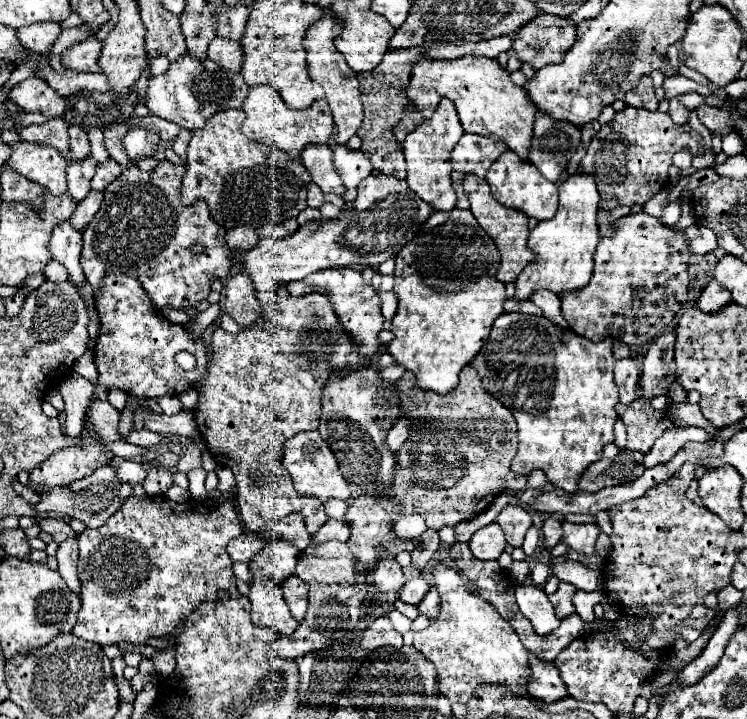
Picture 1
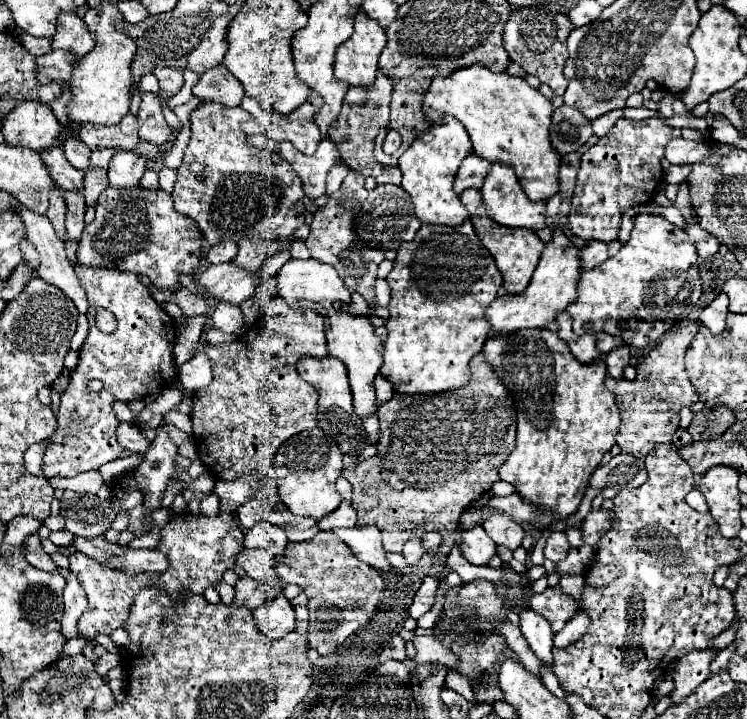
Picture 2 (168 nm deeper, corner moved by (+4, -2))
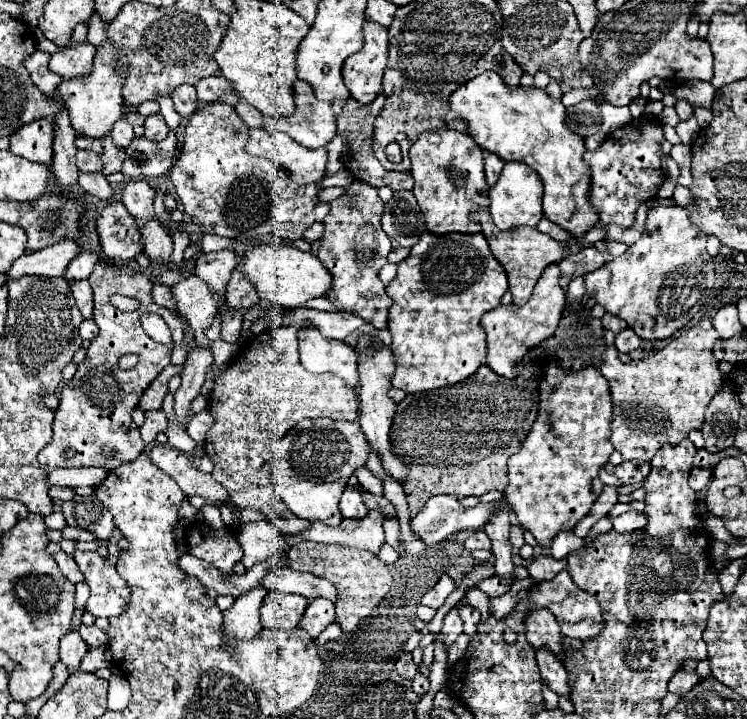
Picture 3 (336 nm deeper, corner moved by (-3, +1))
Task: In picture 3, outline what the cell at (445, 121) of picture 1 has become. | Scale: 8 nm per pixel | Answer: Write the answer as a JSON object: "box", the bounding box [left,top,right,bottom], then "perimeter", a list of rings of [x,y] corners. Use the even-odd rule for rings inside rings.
{"box":[409,131,489,235],"perimeter":[[[429,131],[421,133],[419,139],[411,145],[409,151],[411,157],[411,175],[415,179],[413,195],[421,207],[421,213],[425,217],[427,231],[433,235],[447,235],[447,233],[463,233],[463,235],[473,235],[481,233],[479,223],[471,221],[469,215],[475,209],[487,209],[489,203],[489,185],[485,181],[483,173],[483,155],[479,145],[471,135],[463,135],[459,131]]]}

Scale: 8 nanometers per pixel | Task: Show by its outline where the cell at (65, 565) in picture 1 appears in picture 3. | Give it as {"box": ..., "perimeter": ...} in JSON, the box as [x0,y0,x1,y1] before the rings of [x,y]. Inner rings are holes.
{"box":[59,631,87,675],"perimeter":[[[69,631],[63,639],[61,639],[61,647],[59,647],[59,661],[63,665],[67,665],[67,673],[73,675],[75,671],[81,669],[81,659],[87,653],[87,643],[81,639],[81,635],[77,631]]]}

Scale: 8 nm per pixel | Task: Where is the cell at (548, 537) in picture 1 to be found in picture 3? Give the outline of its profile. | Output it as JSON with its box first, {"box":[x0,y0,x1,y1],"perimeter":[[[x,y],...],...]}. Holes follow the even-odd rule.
{"box":[551,531,583,559],"perimeter":[[[563,531],[559,535],[555,535],[553,543],[551,543],[551,557],[553,559],[565,559],[571,551],[577,551],[583,547],[583,539],[577,537],[573,531]]]}

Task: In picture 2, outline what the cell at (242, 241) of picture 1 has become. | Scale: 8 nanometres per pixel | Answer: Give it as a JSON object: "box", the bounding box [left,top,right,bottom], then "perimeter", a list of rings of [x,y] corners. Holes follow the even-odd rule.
{"box":[206,242,238,264],"perimeter":[[[220,242],[216,246],[212,246],[206,254],[206,260],[210,264],[220,264],[220,262],[228,262],[236,256],[238,252],[238,244],[236,242]]]}

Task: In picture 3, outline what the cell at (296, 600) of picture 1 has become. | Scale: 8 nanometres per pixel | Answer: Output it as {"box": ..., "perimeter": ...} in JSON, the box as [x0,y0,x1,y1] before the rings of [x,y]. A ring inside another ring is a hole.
{"box":[299,599,335,639],"perimeter":[[[315,599],[315,601],[311,601],[307,605],[307,611],[305,611],[303,619],[299,621],[299,629],[307,631],[309,637],[315,639],[333,621],[335,621],[335,607],[333,607],[333,603],[327,601],[327,599]]]}

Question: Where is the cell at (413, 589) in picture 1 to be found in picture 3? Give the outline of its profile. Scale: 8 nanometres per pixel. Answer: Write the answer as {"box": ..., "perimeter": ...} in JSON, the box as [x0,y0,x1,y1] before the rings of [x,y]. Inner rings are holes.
{"box":[421,575,455,609],"perimeter":[[[443,575],[443,577],[439,579],[439,583],[423,595],[421,605],[427,605],[427,607],[433,607],[433,609],[439,609],[439,607],[445,603],[447,595],[449,595],[453,589],[455,589],[453,579],[451,579],[449,575]]]}

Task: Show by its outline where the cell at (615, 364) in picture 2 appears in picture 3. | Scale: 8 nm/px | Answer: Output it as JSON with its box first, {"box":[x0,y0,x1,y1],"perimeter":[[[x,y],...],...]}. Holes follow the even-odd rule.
{"box":[615,327,641,353],"perimeter":[[[629,327],[625,329],[625,331],[619,331],[617,335],[615,335],[615,347],[617,347],[617,351],[621,351],[621,353],[631,353],[631,351],[635,351],[637,347],[639,347],[639,343],[641,343],[641,339],[635,335],[635,331],[631,331]]]}

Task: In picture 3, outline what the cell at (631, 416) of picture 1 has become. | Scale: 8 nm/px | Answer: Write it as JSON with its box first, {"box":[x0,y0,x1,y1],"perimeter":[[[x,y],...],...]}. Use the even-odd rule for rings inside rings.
{"box":[599,319,725,461],"perimeter":[[[703,319],[699,325],[681,331],[665,349],[655,351],[655,355],[649,355],[647,359],[631,361],[629,365],[619,359],[617,349],[605,349],[599,371],[609,381],[613,401],[611,443],[625,461],[651,461],[659,447],[679,443],[681,439],[687,439],[689,431],[699,431],[703,427],[709,401],[725,387],[725,379],[719,373],[719,361],[711,357],[717,339],[719,335],[711,321]]]}

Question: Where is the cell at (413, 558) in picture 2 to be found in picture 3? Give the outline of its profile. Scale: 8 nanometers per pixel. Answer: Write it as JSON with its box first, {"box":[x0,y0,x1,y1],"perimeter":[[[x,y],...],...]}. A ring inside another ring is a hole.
{"box":[383,517,405,556],"perimeter":[[[386,517],[383,528],[385,531],[385,541],[391,545],[400,556],[405,556],[405,550],[399,541],[400,526],[396,517]]]}

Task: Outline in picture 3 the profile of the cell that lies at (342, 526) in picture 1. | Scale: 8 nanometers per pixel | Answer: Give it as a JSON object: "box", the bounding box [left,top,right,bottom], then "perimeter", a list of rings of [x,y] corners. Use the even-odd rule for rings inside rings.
{"box":[341,487,367,517],"perimeter":[[[347,487],[341,495],[341,513],[345,517],[363,517],[367,513],[367,507],[363,503],[363,487]]]}

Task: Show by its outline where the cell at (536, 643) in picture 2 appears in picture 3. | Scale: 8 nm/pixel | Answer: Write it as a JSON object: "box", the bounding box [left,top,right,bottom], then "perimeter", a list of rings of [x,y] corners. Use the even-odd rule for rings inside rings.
{"box":[537,649,571,697],"perimeter":[[[539,649],[537,651],[537,665],[539,665],[539,673],[541,673],[543,683],[551,691],[555,691],[557,695],[563,695],[563,697],[571,695],[567,669],[553,653],[549,653],[547,649]]]}

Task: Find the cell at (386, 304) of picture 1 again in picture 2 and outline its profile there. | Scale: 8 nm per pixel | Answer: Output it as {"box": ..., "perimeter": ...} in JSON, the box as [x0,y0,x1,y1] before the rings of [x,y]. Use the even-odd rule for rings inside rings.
{"box":[374,280,390,308],"perimeter":[[[376,280],[374,284],[376,288],[376,304],[380,308],[388,308],[388,302],[390,302],[390,286],[386,280]]]}

